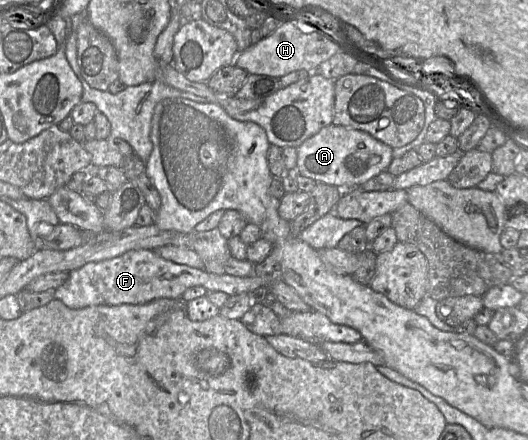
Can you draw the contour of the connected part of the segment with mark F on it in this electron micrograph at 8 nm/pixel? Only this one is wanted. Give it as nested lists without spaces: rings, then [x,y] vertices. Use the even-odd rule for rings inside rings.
[[[150,249],[130,250],[118,257],[90,262],[69,272],[66,282],[54,290],[54,298],[71,309],[95,305],[146,304],[159,298],[178,299],[191,287],[203,286],[208,292],[222,291],[227,295],[248,294],[260,287],[269,287],[277,275],[248,277],[217,275],[204,269],[178,264]]]

